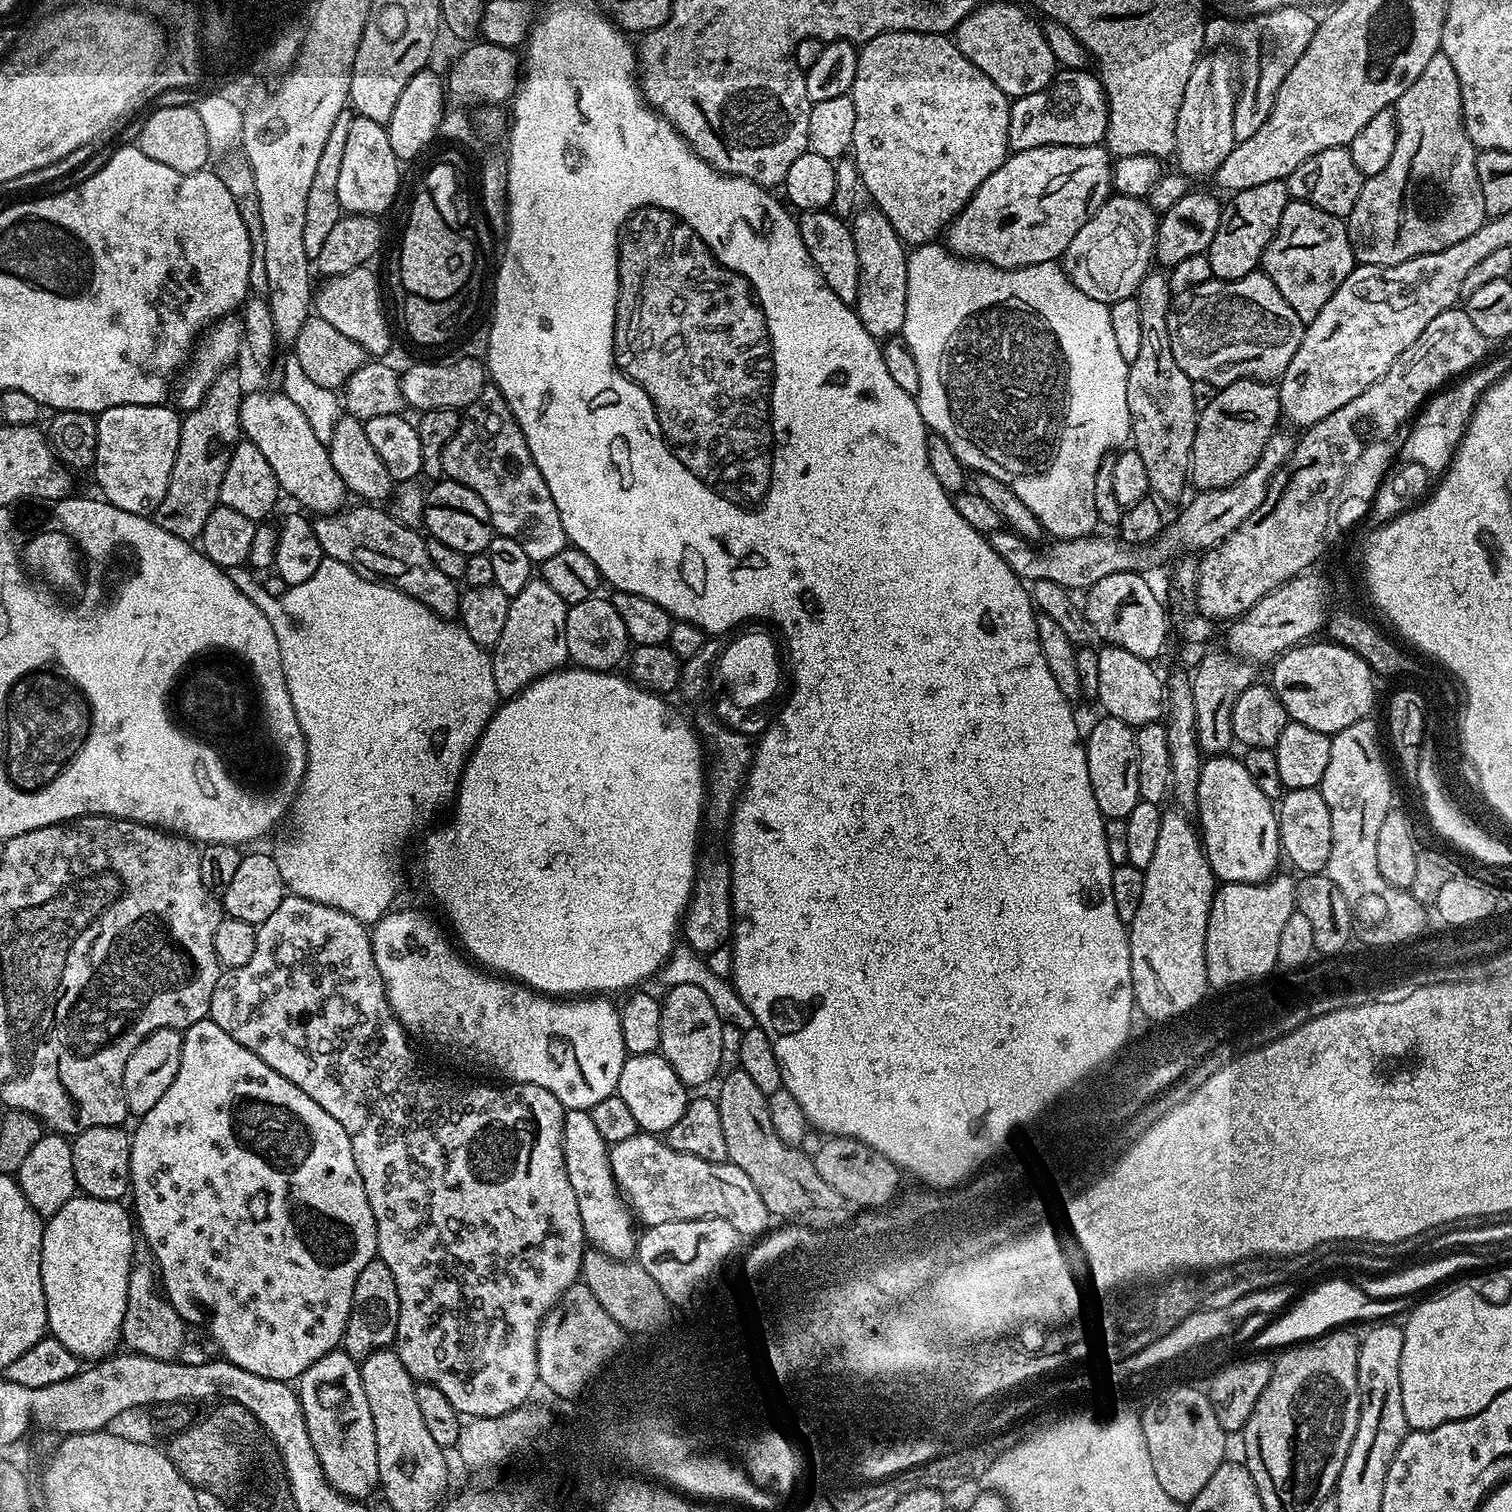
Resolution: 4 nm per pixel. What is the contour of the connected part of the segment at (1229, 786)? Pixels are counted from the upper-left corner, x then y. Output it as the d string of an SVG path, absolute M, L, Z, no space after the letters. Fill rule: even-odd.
M1212 754L1201 763L1194 812L1200 815L1198 831L1217 881L1258 884L1277 871L1276 863L1282 860L1277 809L1269 796L1254 786L1243 759Z

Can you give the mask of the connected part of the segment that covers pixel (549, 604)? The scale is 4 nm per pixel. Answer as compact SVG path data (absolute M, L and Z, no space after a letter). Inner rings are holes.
M542 578L532 579L510 599L510 614L496 647L491 649L494 686L501 697L511 698L540 676L558 672L569 663L566 650L566 614L569 605Z

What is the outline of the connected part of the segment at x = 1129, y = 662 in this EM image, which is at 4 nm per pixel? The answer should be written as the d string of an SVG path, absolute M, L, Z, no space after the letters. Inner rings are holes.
M1101 647L1098 651L1098 690L1096 696L1103 711L1109 716L1138 729L1144 724L1155 724L1166 712L1166 684L1147 660L1130 654L1130 650Z

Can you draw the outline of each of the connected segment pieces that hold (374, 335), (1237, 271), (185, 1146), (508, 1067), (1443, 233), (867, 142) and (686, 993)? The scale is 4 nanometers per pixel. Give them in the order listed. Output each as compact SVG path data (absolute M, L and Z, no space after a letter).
M361 266L350 270L345 276L330 276L323 281L324 285L317 287L314 292L314 312L334 330L341 334L346 334L353 342L358 342L358 346L364 348L365 353L372 358L384 358L392 348L392 332L388 329L388 320L384 317L384 300L380 297L380 284L376 281L376 276L371 272L371 267Z
M1283 180L1262 182L1262 186L1250 186L1250 190L1231 193L1220 210L1218 230L1214 234L1214 242L1210 242L1207 250L1210 270L1217 280L1233 280L1246 278L1246 274L1260 268L1260 259L1274 234L1278 230L1278 222L1282 222L1282 210L1286 210L1289 202L1288 186Z
M211 1018L194 1022L194 1026L183 1029L183 1033L182 1062L178 1066L178 1074L174 1078L174 1082L170 1082L170 1090L166 1090L166 1094L162 1094L162 1098L158 1098L158 1102L148 1113L139 1117L137 1124L140 1125L137 1126L136 1132L131 1133L130 1174L132 1175L132 1182L130 1185L130 1200L136 1203L134 1220L138 1225L138 1232L142 1240L142 1235L144 1235L149 1250L156 1255L154 1264L158 1269L159 1279L162 1281L163 1295L168 1303L174 1306L174 1310L182 1317L185 1325L197 1324L198 1327L205 1328L212 1335L213 1342L220 1347L219 1355L223 1359L229 1360L234 1366L242 1366L242 1370L250 1370L250 1374L258 1374L262 1378L296 1382L299 1381L300 1375L307 1368L314 1362L318 1362L318 1358L322 1358L328 1352L341 1347L346 1322L350 1318L350 1306L354 1298L354 1282L358 1282L358 1274L366 1267L366 1262L377 1259L374 1210L370 1210L370 1202L366 1198L366 1190L362 1186L362 1174L358 1174L358 1166L354 1166L354 1150L350 1150L350 1138L346 1134L346 1130L342 1130L342 1122L338 1122L338 1118L326 1114L326 1110L322 1110L322 1106L318 1106L318 1102L314 1102L314 1098L310 1098L310 1094L302 1094L302 1090L298 1090L298 1086L294 1086L294 1082L282 1078L282 1074L278 1074L278 1070L270 1070L270 1066L266 1066L266 1062L262 1062L262 1058L258 1058L258 1054L246 1050L246 1046L242 1046L242 1042L230 1038L230 1034L226 1034L226 1030L222 1030L222 1026L218 1026Z
M398 908L385 912L376 921L370 935L374 966L378 966L378 974L382 974L388 1005L409 1037L416 1039L417 1036L432 1048L441 1048L468 1064L477 1064L501 1076L504 1079L501 1081L542 1086L542 1090L550 1090L566 1110L590 1110L598 1106L602 1098L616 1095L626 1053L620 1010L615 1003L612 1005L608 1001L611 999L600 994L587 998L545 996L543 992L536 992L511 978L481 970L457 951L449 933L440 929L434 917L416 908Z
M1436 52L1434 58L1426 65L1426 70L1414 78L1413 84L1406 89L1406 94L1398 98L1394 105L1396 118L1396 141L1394 142L1394 154L1390 154L1390 162L1378 174L1367 177L1362 186L1362 194L1358 194L1358 202L1354 202L1354 210L1346 217L1350 246L1356 255L1357 265L1369 264L1375 268L1389 268L1398 266L1410 258L1418 258L1422 254L1434 254L1438 250L1446 250L1446 246L1454 246L1454 242L1462 242L1462 238L1470 238L1484 225L1488 216L1486 206L1482 202L1482 182L1478 182L1478 166L1476 154L1478 149L1470 142L1470 138L1464 129L1464 115L1462 114L1462 90L1458 86L1458 74L1454 74L1454 65L1450 58L1446 58L1444 52Z
M884 32L881 36L876 36L873 40L864 40L862 47L856 54L856 73L852 83L851 98L854 102L854 138L850 149L851 155L856 162L856 169L860 175L860 183L865 193L872 195L871 203L879 208L882 214L894 226L894 230L908 246L919 246L921 244L931 244L937 239L936 236L945 231L952 223L958 213L964 209L966 202L970 202L972 195L1002 166L1002 162L1008 159L1010 149L1008 146L1008 127L1010 126L1010 110L1012 109L1010 97L978 66L974 66L969 60L956 49L955 43L944 34L926 34L925 32Z
M673 984L662 996L662 1038L659 1051L668 1059L674 1072L689 1089L695 1090L699 1084L708 1084L717 1079L724 1060L724 1031L726 1025L720 1019L714 1002L706 990L697 984Z

